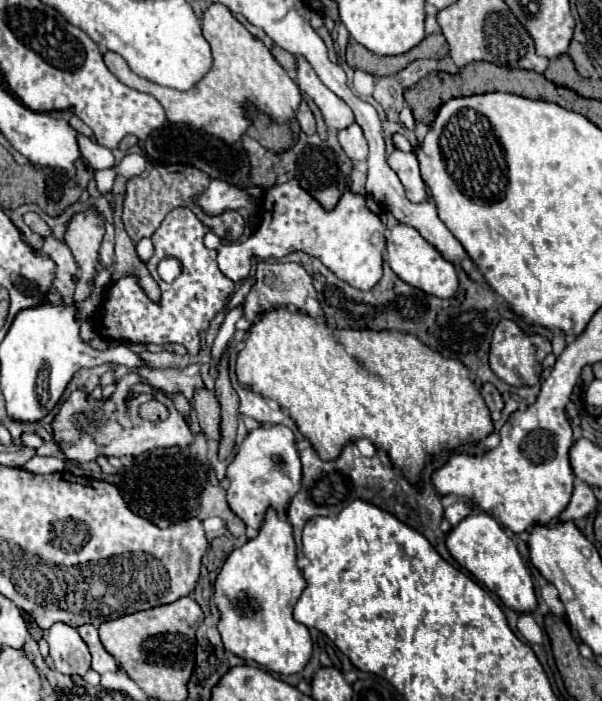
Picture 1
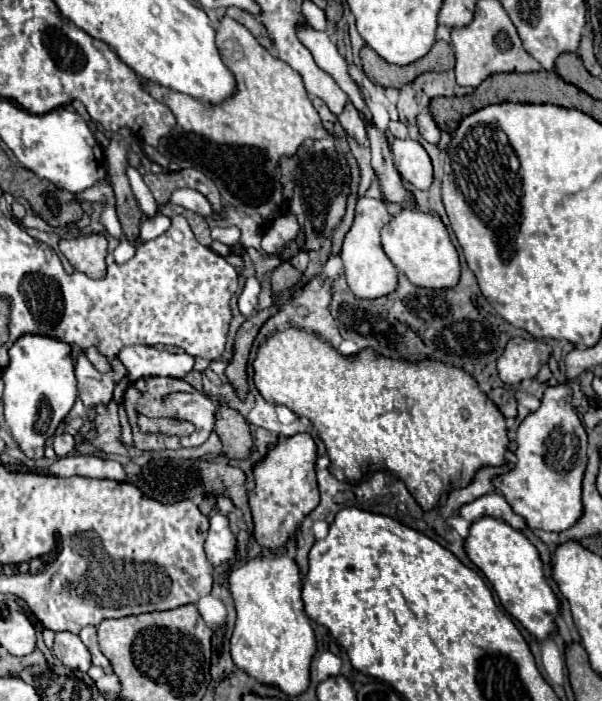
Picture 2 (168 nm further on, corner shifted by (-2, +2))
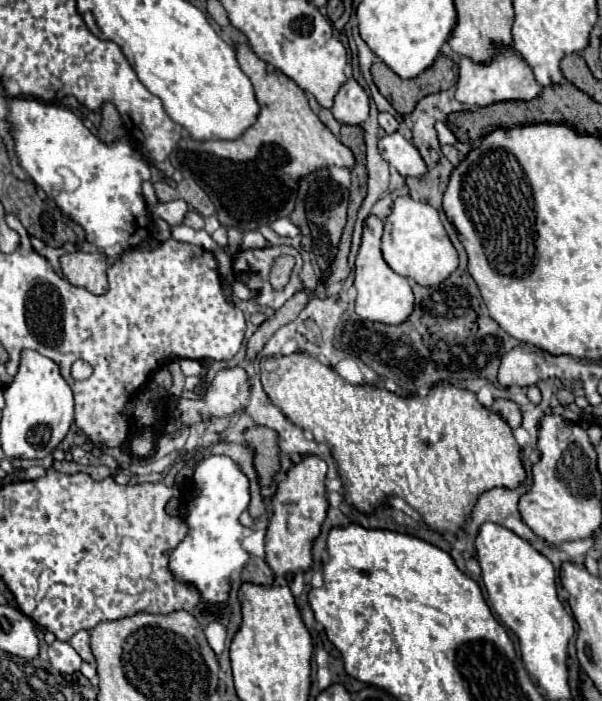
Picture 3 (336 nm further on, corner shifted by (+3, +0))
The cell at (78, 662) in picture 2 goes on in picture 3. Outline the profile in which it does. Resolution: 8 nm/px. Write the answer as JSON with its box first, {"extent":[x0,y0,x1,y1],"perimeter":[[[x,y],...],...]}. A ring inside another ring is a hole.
{"extent":[49,640,83,674],"perimeter":[[[55,640],[49,646],[49,660],[51,660],[51,666],[61,674],[73,674],[83,664],[81,656],[71,648],[69,642],[63,642],[63,640]]]}

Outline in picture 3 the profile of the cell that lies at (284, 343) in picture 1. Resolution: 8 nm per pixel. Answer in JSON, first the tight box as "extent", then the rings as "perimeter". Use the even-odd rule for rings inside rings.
{"extent":[261,352,525,536],"perimeter":[[[297,352],[297,354],[291,354],[291,356],[281,356],[281,358],[263,358],[261,360],[261,382],[263,382],[263,388],[269,394],[271,402],[275,406],[279,406],[283,410],[283,414],[293,424],[301,426],[303,430],[309,430],[317,442],[323,442],[323,444],[327,444],[331,448],[331,454],[333,454],[333,458],[337,462],[337,468],[339,468],[339,476],[343,480],[345,500],[349,504],[353,504],[363,514],[373,514],[391,496],[399,496],[411,508],[415,508],[421,514],[423,522],[431,530],[455,536],[469,522],[473,506],[475,506],[477,498],[483,492],[487,492],[491,488],[511,488],[513,490],[513,488],[517,488],[517,486],[521,486],[525,482],[525,468],[523,468],[523,462],[521,462],[521,446],[515,442],[515,436],[513,436],[511,428],[507,426],[507,422],[499,414],[487,410],[485,406],[481,406],[477,396],[473,392],[469,392],[469,390],[459,390],[459,388],[455,388],[451,384],[437,384],[437,386],[431,388],[429,396],[425,396],[425,398],[405,398],[405,396],[397,396],[397,394],[387,392],[385,388],[377,388],[377,386],[365,386],[365,384],[353,386],[353,384],[345,382],[333,368],[321,364],[319,360],[315,360],[315,358],[311,358],[311,356],[303,354],[303,352]]]}

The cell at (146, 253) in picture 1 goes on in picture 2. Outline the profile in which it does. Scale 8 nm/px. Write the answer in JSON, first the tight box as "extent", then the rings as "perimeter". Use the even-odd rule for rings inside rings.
{"extent":[140,216,170,240],"perimeter":[[[154,216],[154,218],[144,218],[144,222],[140,224],[140,240],[152,240],[156,236],[160,236],[166,228],[170,226],[170,218],[166,216]]]}

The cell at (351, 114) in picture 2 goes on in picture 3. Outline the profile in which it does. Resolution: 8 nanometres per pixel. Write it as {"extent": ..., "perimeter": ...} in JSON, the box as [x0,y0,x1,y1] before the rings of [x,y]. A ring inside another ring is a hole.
{"extent":[331,74,369,124],"perimeter":[[[351,74],[347,76],[345,84],[337,90],[331,112],[341,124],[363,124],[367,120],[369,96]]]}

